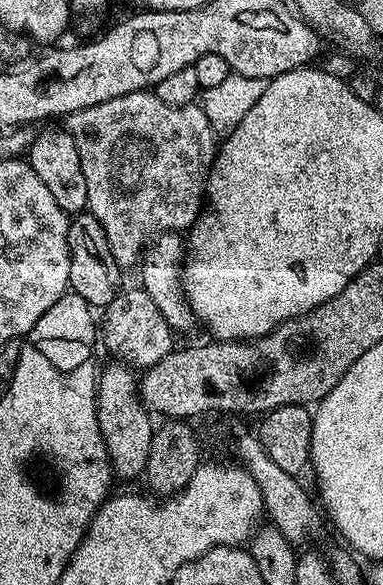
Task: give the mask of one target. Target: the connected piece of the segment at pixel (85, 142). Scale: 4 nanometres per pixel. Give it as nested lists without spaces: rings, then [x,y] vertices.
[[[136,91],[127,93],[123,97],[115,97],[111,101],[103,101],[99,105],[91,105],[91,109],[83,109],[79,113],[68,116],[67,130],[75,141],[75,149],[79,153],[79,165],[83,169],[83,181],[87,181],[87,211],[88,214],[99,221],[103,227],[103,233],[107,235],[107,245],[111,245],[111,257],[122,269],[136,268],[140,264],[145,248],[158,237],[166,233],[185,233],[193,226],[198,215],[203,210],[205,197],[205,181],[209,177],[209,171],[213,167],[213,156],[217,154],[219,136],[213,130],[211,121],[207,121],[207,113],[197,103],[188,103],[182,107],[175,105],[163,105],[159,97],[152,91]]]

